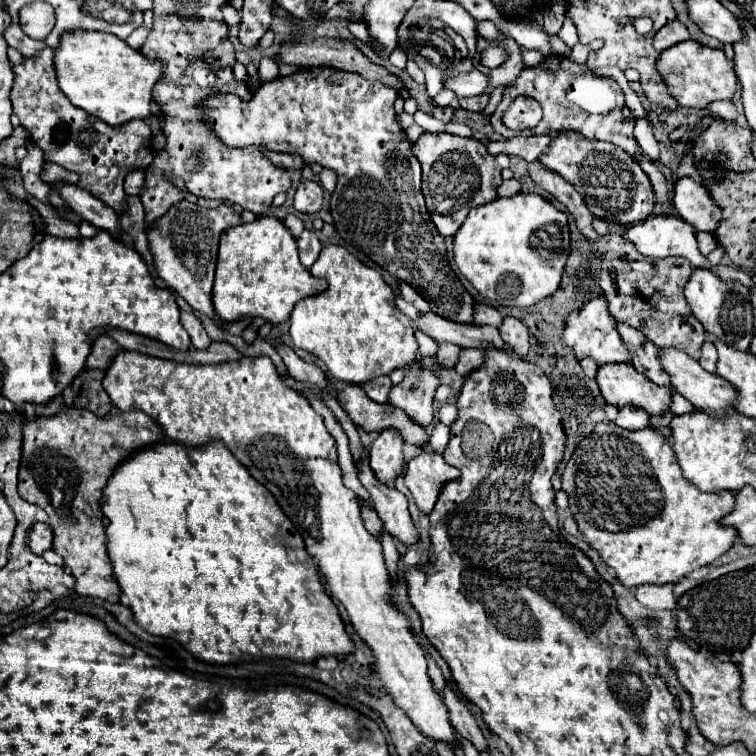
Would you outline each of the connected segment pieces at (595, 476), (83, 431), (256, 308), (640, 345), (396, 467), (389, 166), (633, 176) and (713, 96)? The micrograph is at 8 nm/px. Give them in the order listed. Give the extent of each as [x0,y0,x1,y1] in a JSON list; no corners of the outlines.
[[563,423,739,587],[19,407,165,603],[213,217,327,323],[617,323,669,385],[369,429,405,483],[197,67,473,323],[539,131,655,223],[657,39,737,109]]

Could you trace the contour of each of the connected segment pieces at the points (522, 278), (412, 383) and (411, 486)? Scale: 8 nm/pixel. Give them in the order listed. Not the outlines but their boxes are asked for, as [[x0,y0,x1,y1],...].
[[453,193,571,307],[389,361,441,427],[405,451,459,513]]

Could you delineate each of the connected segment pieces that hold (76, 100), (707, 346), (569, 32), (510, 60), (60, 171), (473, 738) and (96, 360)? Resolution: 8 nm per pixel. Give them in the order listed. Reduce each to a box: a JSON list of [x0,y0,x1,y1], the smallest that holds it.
[[55,29,165,125],[699,341,717,373],[557,15,579,47],[475,35,525,93],[41,162,79,185],[443,687,487,753],[85,335,121,369]]

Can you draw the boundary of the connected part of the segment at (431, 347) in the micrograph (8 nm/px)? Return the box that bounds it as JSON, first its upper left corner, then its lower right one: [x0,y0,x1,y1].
[415,327,437,355]

